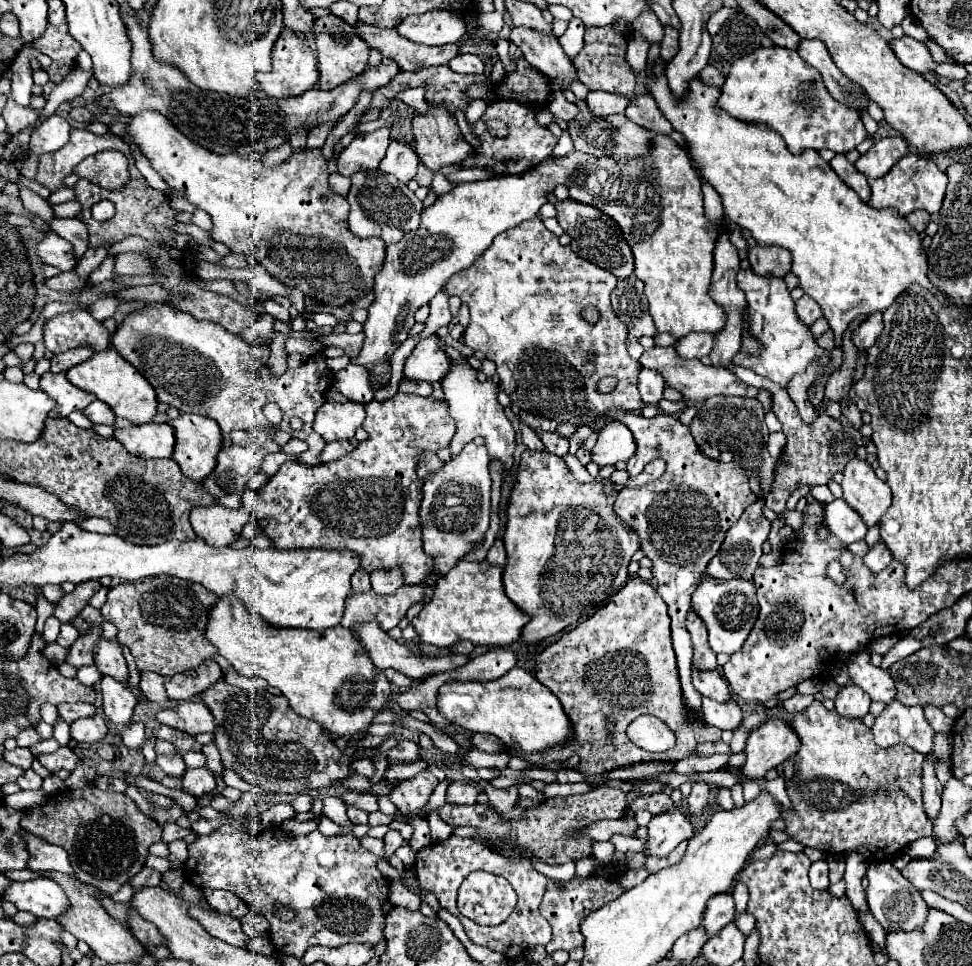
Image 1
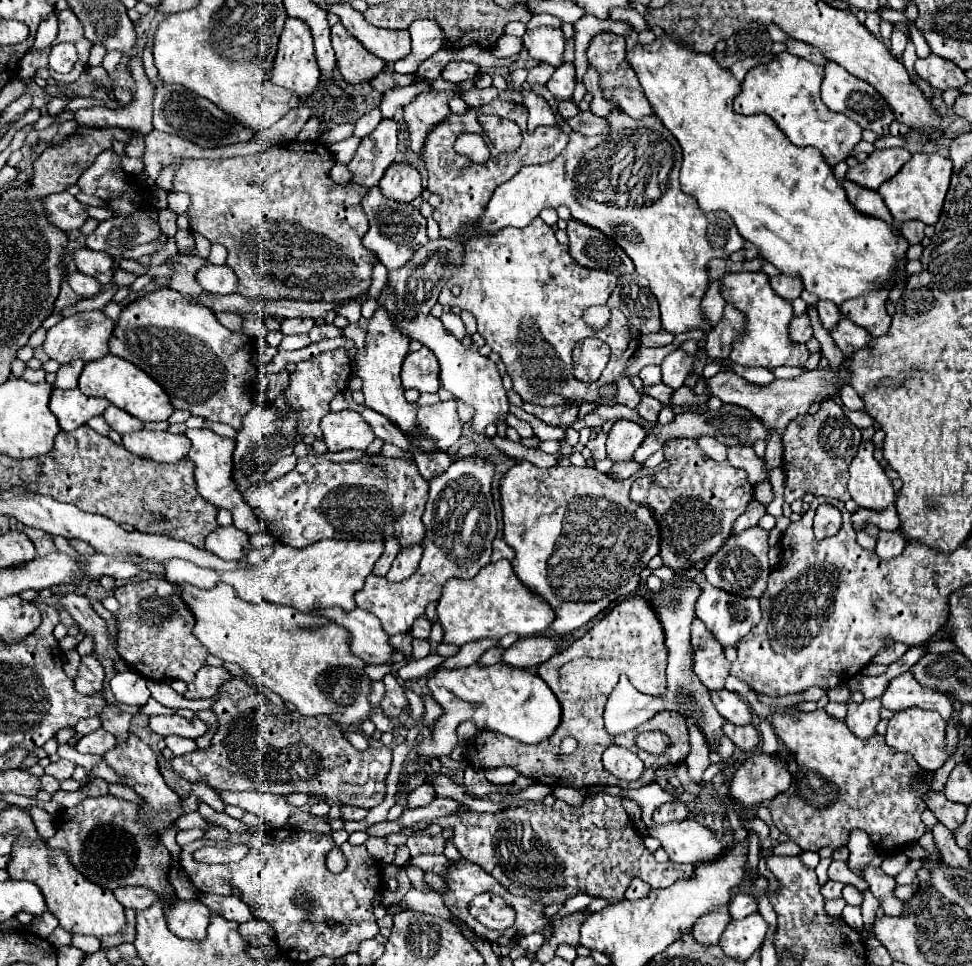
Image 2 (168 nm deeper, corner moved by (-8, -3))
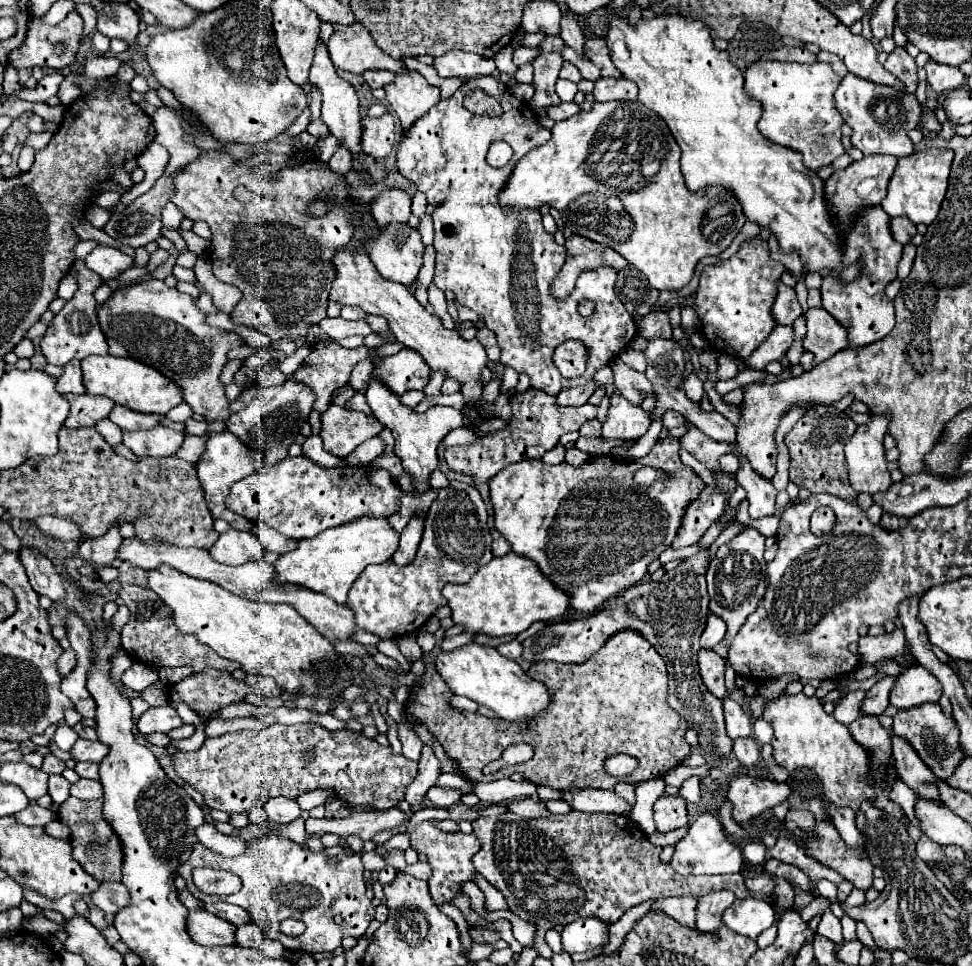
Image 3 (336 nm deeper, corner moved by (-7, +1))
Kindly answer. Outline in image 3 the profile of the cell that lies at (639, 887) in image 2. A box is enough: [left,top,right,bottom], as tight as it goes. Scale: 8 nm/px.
[651,897,697,929]

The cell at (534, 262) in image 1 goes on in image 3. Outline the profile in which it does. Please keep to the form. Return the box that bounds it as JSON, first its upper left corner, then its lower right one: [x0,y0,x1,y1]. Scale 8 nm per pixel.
[397,77,635,395]

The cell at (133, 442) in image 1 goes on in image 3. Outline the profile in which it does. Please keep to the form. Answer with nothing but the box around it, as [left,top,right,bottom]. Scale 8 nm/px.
[123,425,183,457]

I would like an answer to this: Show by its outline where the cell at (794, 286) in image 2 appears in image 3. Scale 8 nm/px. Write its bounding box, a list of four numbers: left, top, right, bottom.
[771,283,803,325]

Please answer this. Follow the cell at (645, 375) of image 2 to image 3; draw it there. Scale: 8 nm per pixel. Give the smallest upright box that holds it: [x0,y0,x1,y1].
[619,349,647,373]

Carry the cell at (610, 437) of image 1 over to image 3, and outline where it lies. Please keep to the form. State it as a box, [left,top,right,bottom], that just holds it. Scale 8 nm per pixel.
[603,393,651,439]

